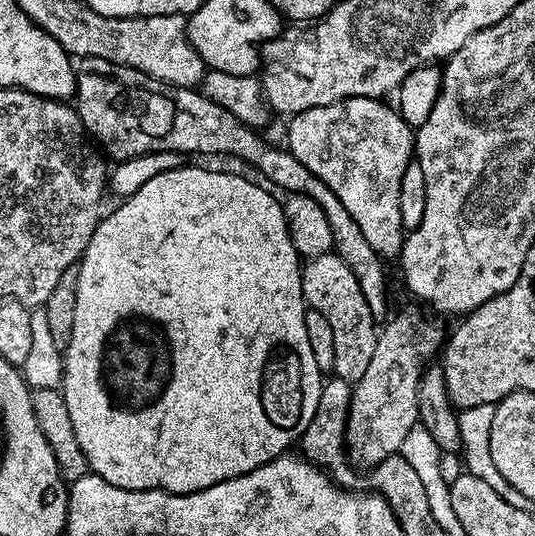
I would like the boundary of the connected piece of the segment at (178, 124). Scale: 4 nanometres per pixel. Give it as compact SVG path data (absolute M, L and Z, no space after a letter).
M85 56L79 61L76 68L74 107L77 114L80 115L80 121L84 124L84 131L109 157L113 156L113 161L132 159L138 155L146 155L148 152L159 154L197 152L200 156L237 156L238 159L253 164L269 180L269 182L267 181L269 185L277 184L278 187L285 188L284 192L288 194L308 195L318 202L318 205L325 211L326 219L330 224L330 233L333 235L334 252L340 256L342 262L350 268L351 273L358 280L359 289L362 290L362 295L366 298L370 314L375 318L389 315L388 276L384 273L385 261L370 246L370 242L366 242L358 222L354 222L354 218L350 218L350 210L346 210L346 206L342 206L342 202L338 202L338 194L334 194L334 190L330 190L330 186L326 186L326 182L322 182L322 178L310 174L310 170L306 170L306 166L302 166L302 162L298 162L298 158L294 158L294 154L289 152L287 147L275 148L274 145L267 144L260 137L263 135L257 129L248 128L242 122L238 122L238 118L234 118L234 114L230 114L230 110L222 110L222 106L218 106L218 102L210 102L210 98L206 98L203 91L196 88L179 88L173 84L163 84L160 80L150 78L125 64L115 64L106 58Z

